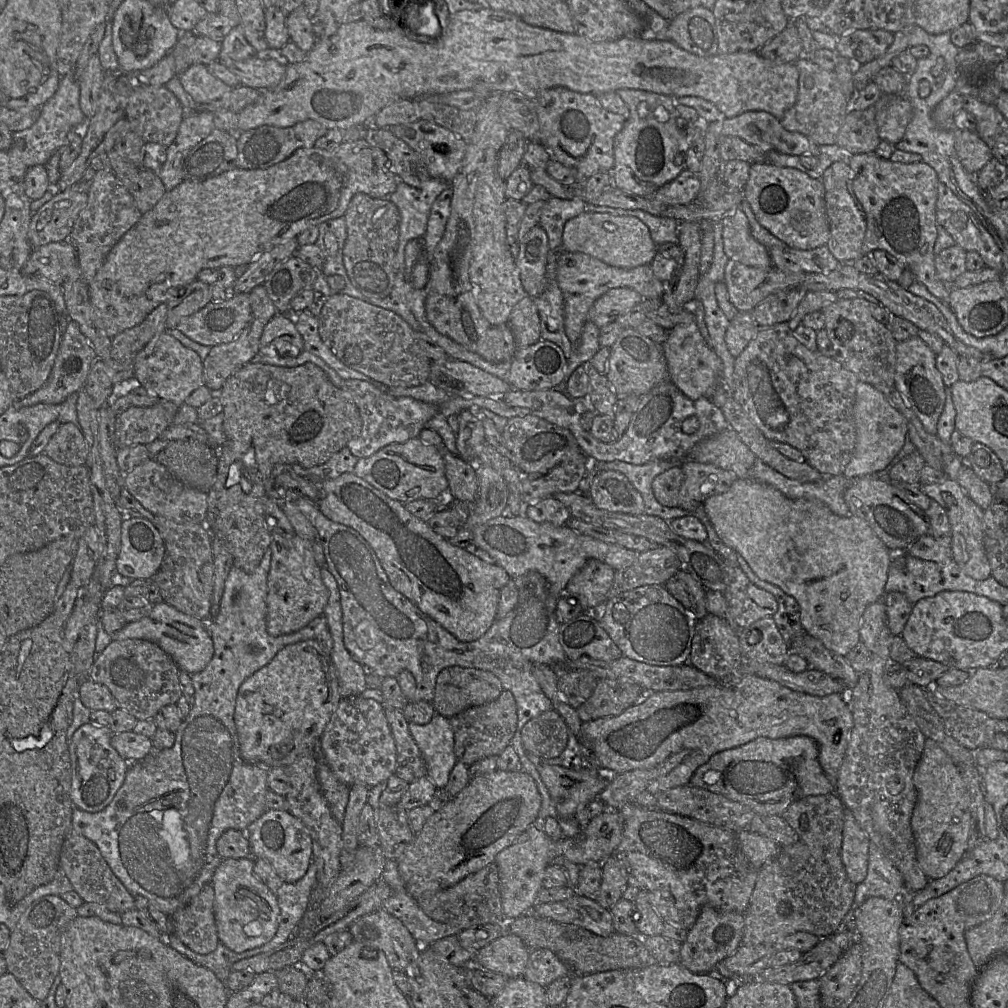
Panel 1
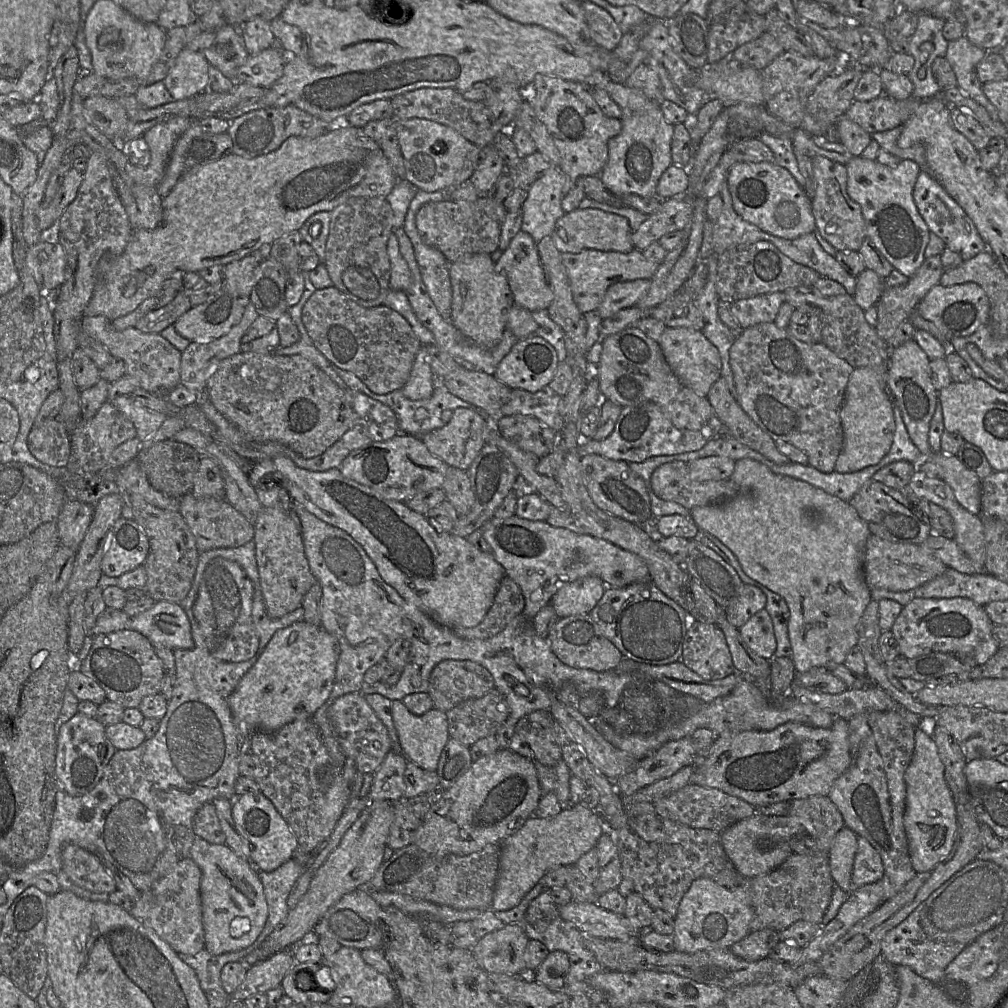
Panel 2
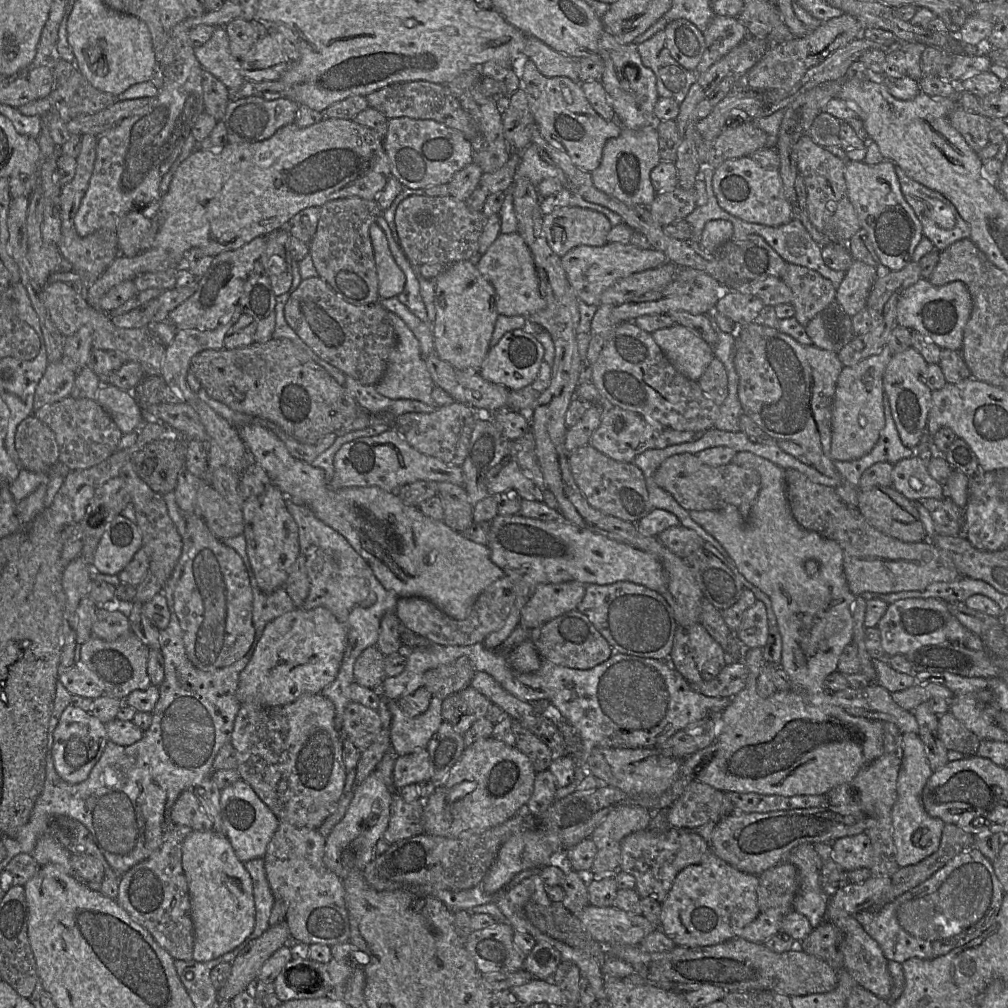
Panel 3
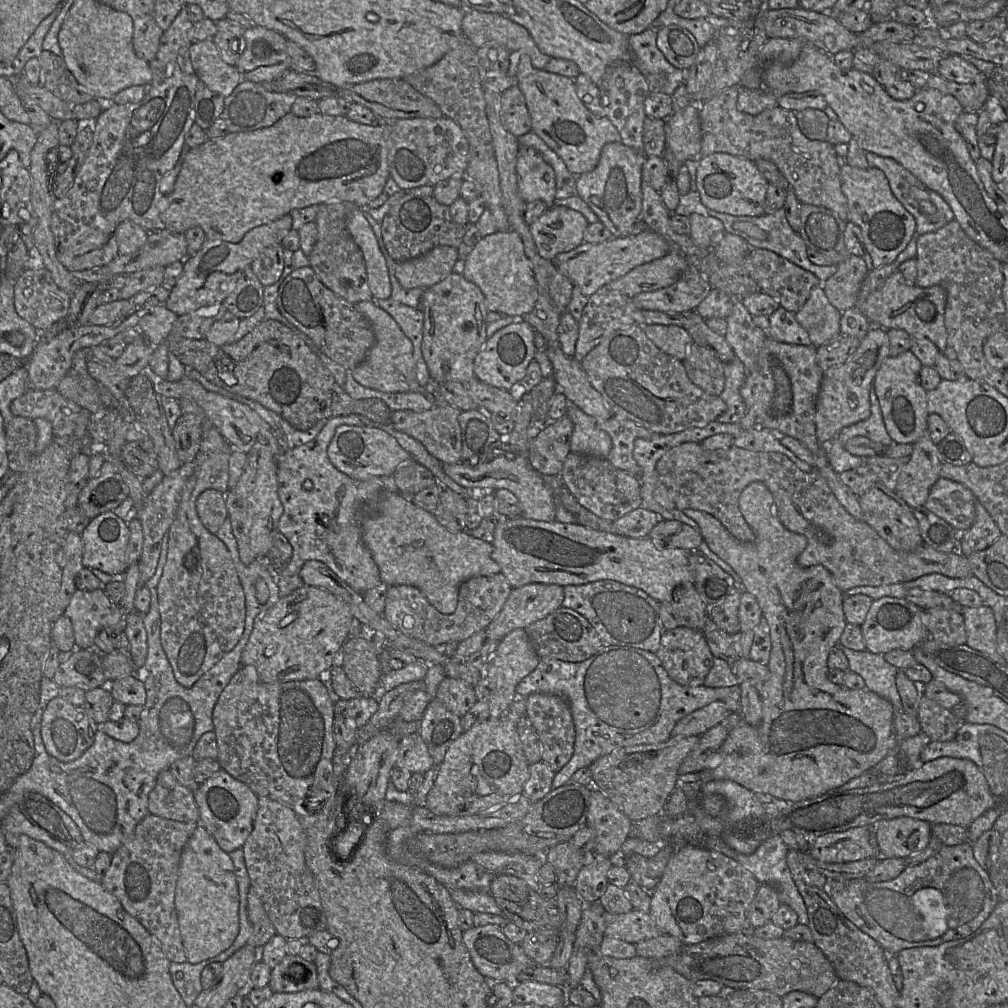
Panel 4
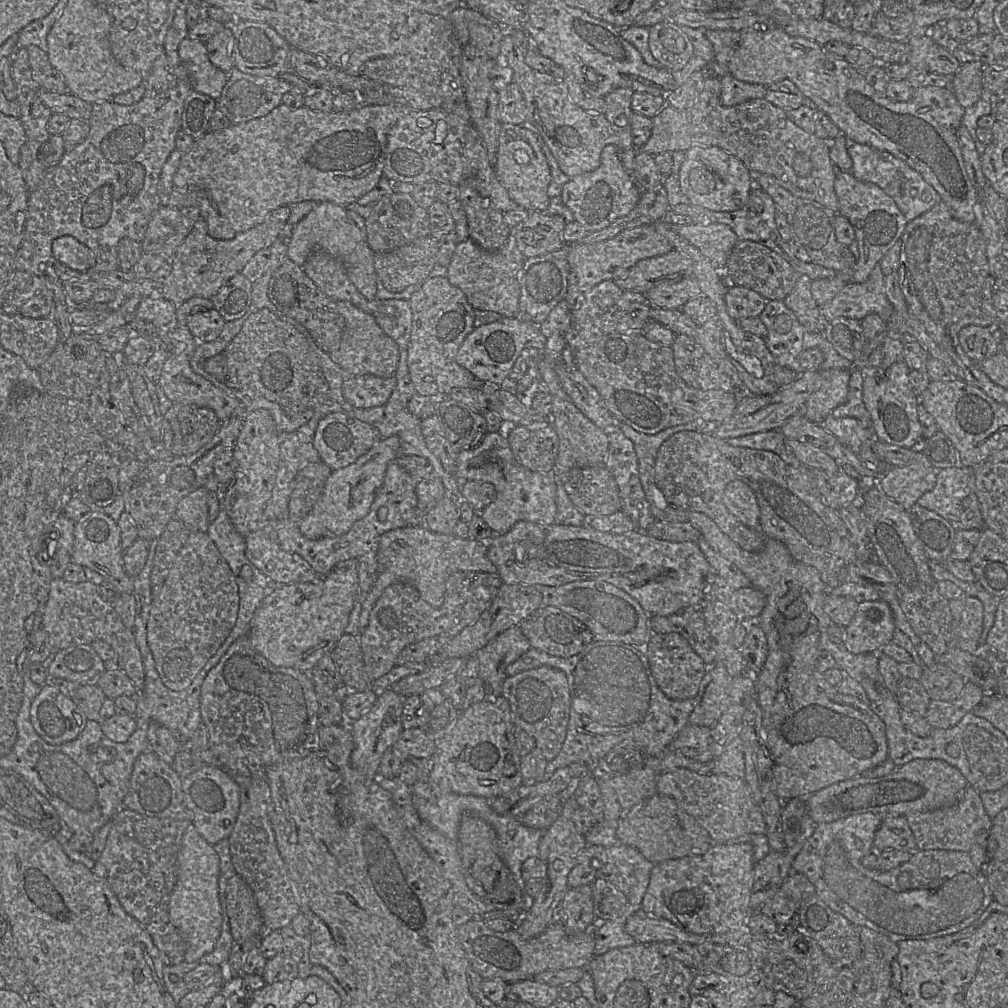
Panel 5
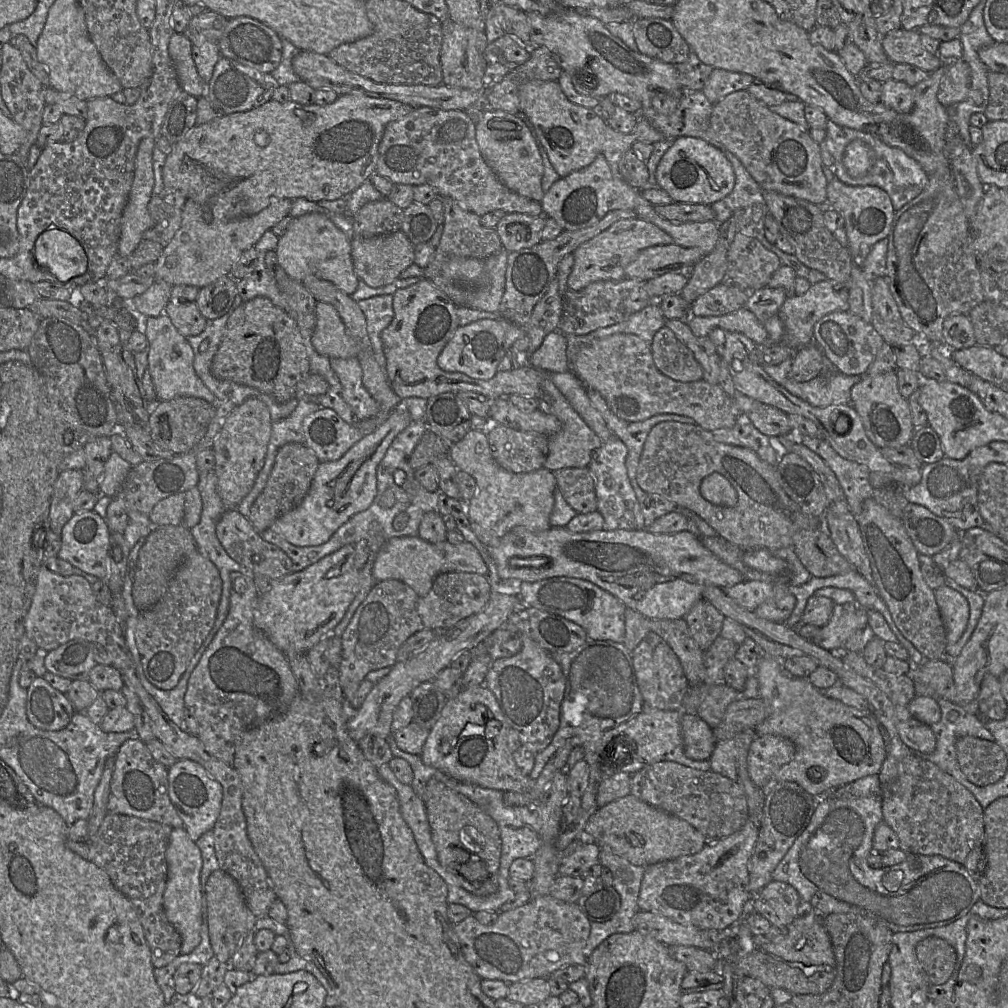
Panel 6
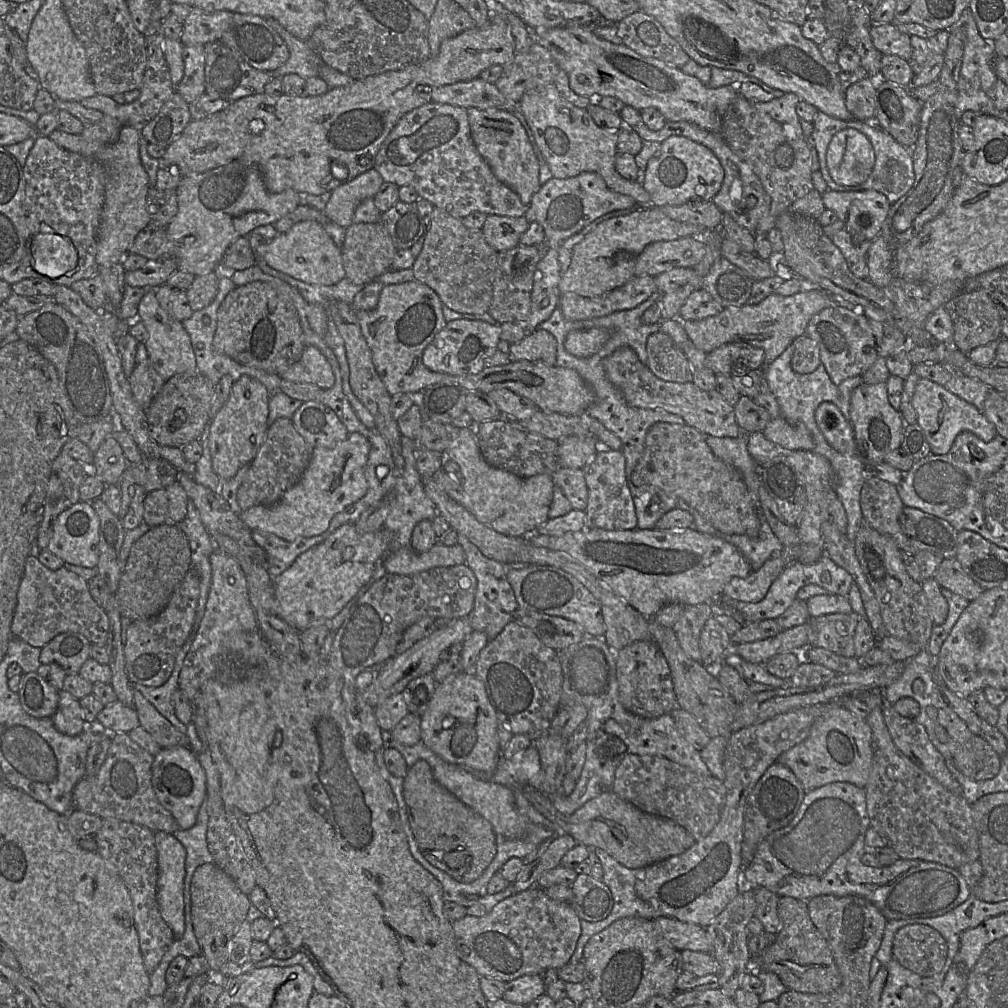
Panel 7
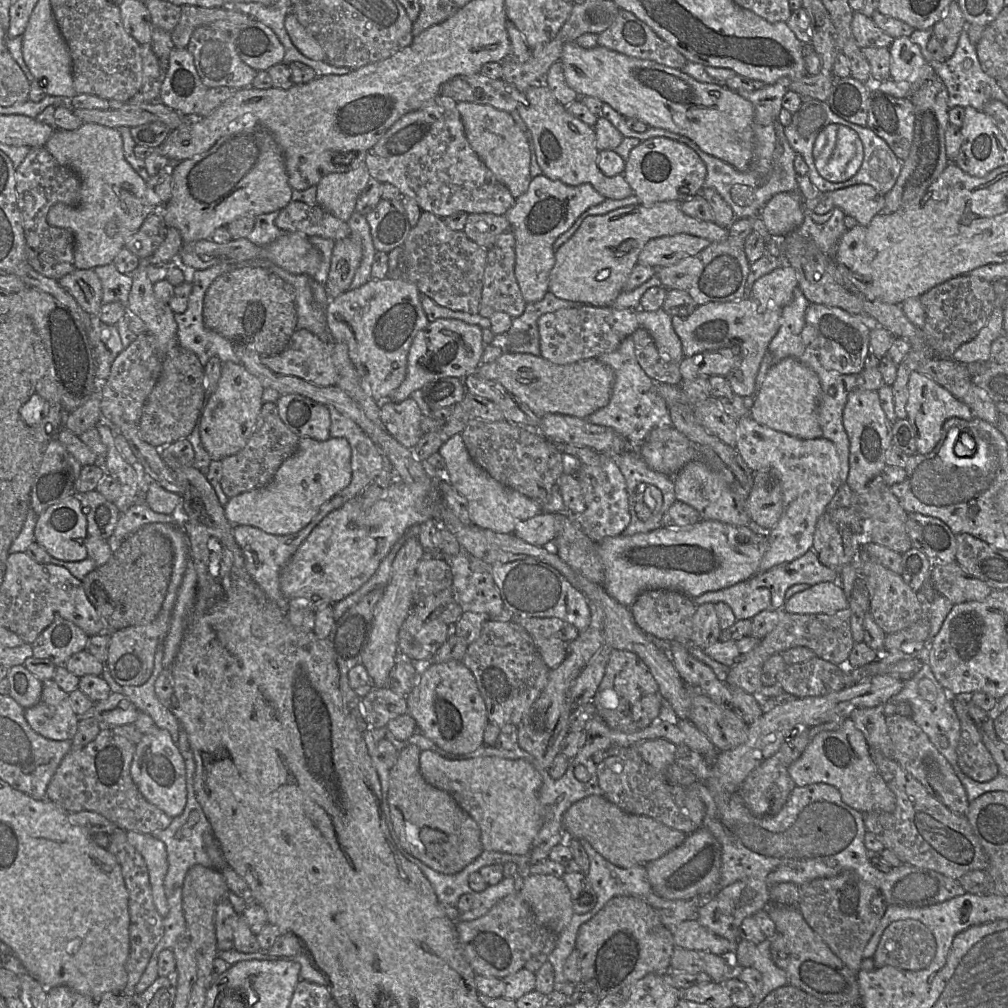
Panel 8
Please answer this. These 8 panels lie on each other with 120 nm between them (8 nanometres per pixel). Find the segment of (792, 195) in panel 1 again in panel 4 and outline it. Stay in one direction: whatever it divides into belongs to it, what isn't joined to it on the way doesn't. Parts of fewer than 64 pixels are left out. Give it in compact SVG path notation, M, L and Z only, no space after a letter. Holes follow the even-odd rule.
M713 153L699 159L696 186L702 203L717 212L734 216L762 216L769 182L754 161L727 153Z

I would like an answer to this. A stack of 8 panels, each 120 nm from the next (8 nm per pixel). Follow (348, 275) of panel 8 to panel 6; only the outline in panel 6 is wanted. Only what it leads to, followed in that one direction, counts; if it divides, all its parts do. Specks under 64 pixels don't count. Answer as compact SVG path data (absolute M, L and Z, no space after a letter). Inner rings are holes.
M401 231L370 238L352 237L351 256L355 273L370 287L388 285L400 278L400 273L414 264L415 245Z

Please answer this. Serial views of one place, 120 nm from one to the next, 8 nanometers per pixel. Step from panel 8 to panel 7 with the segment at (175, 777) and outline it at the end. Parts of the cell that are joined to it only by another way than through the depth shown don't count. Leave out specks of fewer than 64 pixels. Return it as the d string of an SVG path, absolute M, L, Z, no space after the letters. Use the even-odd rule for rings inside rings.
M185 747L161 748L152 763L152 786L160 804L168 810L181 829L190 829L197 820L206 797L206 774L197 756Z

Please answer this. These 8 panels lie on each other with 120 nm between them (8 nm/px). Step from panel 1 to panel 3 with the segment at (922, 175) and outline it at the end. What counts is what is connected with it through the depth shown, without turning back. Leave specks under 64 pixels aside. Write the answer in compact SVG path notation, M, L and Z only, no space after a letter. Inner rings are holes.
M884 160L874 165L847 161L844 169L848 198L860 226L867 232L880 264L891 271L901 270L912 262L914 251L924 236L921 222L903 196L895 168L893 162Z

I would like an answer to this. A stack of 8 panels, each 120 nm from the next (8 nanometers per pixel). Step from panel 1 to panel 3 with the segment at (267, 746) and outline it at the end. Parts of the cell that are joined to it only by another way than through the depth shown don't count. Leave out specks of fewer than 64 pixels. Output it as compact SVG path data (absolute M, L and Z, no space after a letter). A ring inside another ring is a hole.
M319 606L310 610L303 607L296 607L290 612L287 612L273 621L269 622L259 639L253 655L247 666L241 671L239 676L239 685L237 690L237 699L241 705L257 705L257 706L284 706L294 702L303 694L317 694L321 693L324 688L330 685L337 676L339 667L341 665L343 654L347 646L347 627L344 623L339 621L336 616L327 608Z

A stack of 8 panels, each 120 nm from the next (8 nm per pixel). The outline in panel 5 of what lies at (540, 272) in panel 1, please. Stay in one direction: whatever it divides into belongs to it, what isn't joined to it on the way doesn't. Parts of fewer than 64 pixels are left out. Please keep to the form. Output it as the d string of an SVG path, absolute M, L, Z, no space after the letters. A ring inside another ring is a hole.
M512 235L495 251L486 251L471 239L467 239L457 244L447 266L446 277L465 294L474 310L493 311L505 318L517 318L520 313L519 273L526 259Z

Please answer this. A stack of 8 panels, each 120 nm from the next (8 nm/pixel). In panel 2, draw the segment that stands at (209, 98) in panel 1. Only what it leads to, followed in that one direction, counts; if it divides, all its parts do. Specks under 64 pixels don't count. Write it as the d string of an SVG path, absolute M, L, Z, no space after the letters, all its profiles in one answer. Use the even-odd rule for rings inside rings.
M182 49L163 83L174 100L184 100L207 91L209 63L202 52Z

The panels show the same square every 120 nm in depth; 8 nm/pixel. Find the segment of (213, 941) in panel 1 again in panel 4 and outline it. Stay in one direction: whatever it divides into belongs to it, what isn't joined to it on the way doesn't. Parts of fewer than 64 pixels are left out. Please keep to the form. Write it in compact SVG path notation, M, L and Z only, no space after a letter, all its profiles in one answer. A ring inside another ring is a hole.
M147 815L136 826L133 835L111 855L110 866L99 882L120 901L130 916L143 925L173 963L187 962L174 899L181 854L196 827L195 822Z

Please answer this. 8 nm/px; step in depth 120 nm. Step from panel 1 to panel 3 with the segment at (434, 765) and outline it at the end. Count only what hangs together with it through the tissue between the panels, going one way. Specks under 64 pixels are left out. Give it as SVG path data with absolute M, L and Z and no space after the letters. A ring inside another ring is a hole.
M432 696L427 711L417 717L410 717L405 714L396 700L388 699L387 705L392 717L390 742L391 748L395 753L399 756L403 756L427 748L429 740L437 732L443 722L442 700Z

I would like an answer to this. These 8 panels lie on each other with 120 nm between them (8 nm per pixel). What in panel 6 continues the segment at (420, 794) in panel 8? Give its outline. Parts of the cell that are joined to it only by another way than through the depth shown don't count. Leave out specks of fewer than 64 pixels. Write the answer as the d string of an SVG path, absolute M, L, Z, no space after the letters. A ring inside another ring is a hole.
M431 778L426 783L421 799L424 802L426 808L432 840L434 842L438 860L441 865L450 874L454 874L450 869L450 865L455 865L455 863L457 861L459 862L460 859L468 861L472 856L478 860L482 860L485 864L486 875L481 875L479 879L467 880L470 882L470 884L474 885L475 893L477 895L489 895L495 893L498 890L498 871L502 848L498 824L481 807L467 798L464 794L452 790L442 781L436 778Z

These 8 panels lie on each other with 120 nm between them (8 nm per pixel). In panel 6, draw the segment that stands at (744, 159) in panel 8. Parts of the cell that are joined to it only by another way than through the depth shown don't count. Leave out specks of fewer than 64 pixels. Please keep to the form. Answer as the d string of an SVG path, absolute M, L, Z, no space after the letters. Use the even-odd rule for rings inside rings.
M575 9L546 15L528 12L527 17L531 27L531 45L546 47L562 71L570 75L576 91L582 95L604 98L612 93L621 93L645 104L661 93L686 91L679 82L679 73L675 65L633 50L614 36L597 18L579 13ZM579 73L583 73L584 77L591 77L590 80L595 84L587 89L579 81Z

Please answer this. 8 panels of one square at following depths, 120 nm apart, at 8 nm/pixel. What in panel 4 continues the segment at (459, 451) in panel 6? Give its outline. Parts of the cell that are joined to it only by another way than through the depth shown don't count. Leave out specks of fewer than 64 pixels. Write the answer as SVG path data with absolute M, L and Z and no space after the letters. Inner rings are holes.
M502 436L499 441L491 445L489 455L489 458L481 460L475 466L460 461L456 464L444 464L443 470L457 484L470 491L483 493L498 489L509 490L519 500L521 517L546 522L556 520L552 492L545 484L543 476L531 467L527 457L509 446Z

